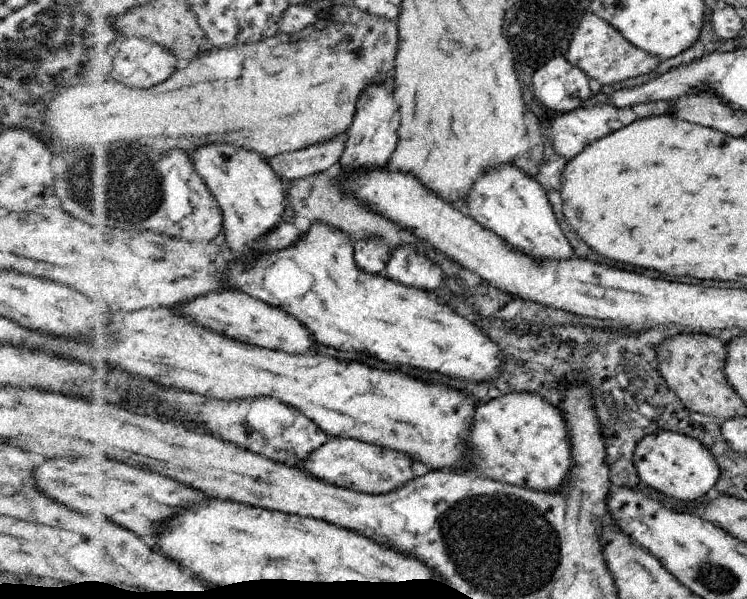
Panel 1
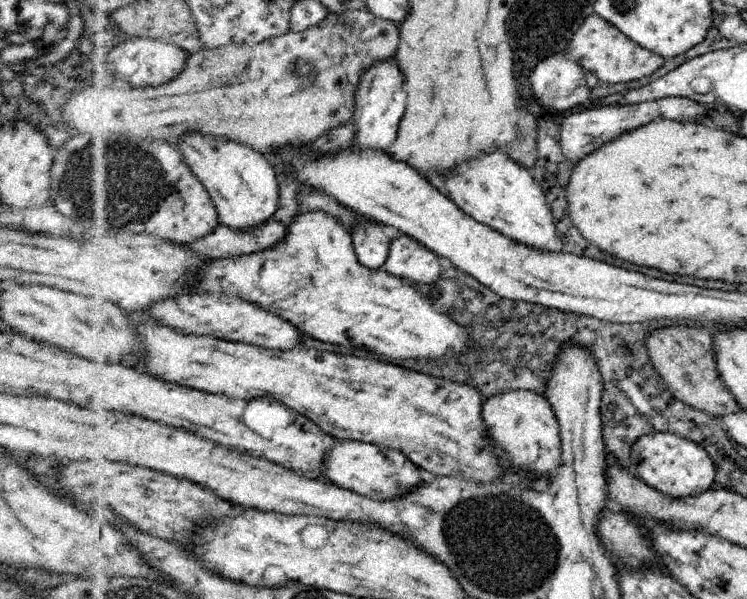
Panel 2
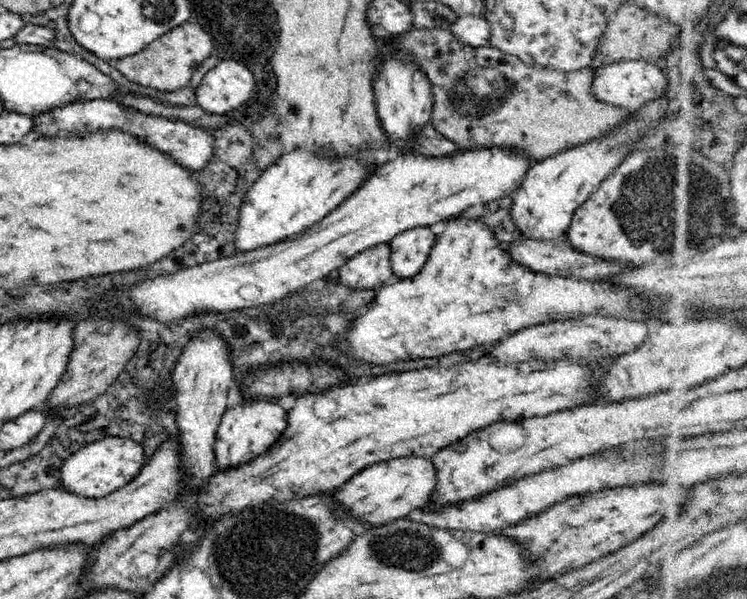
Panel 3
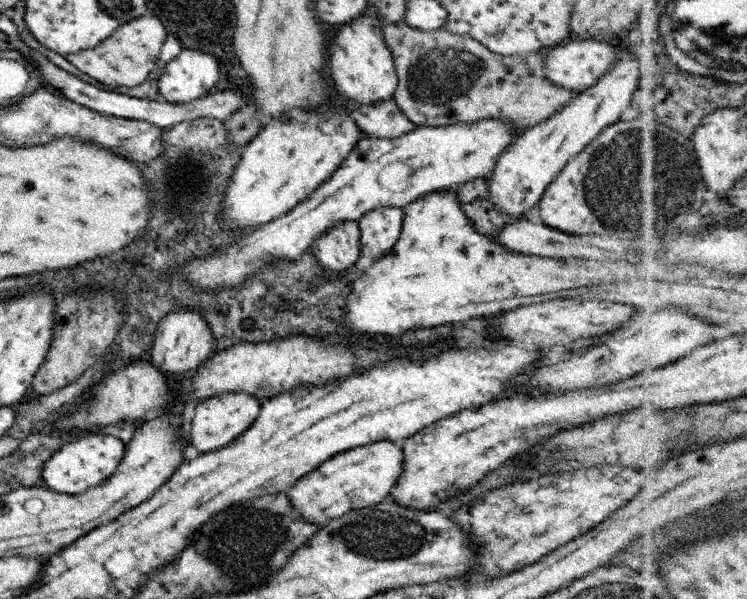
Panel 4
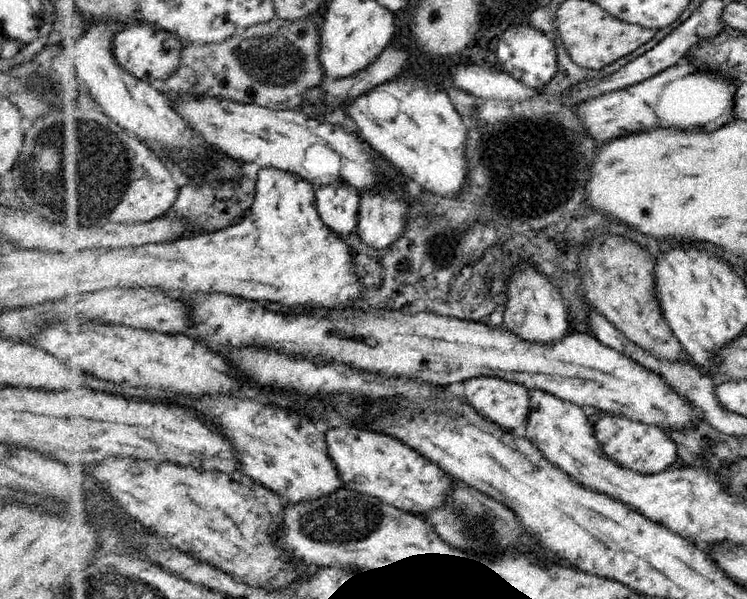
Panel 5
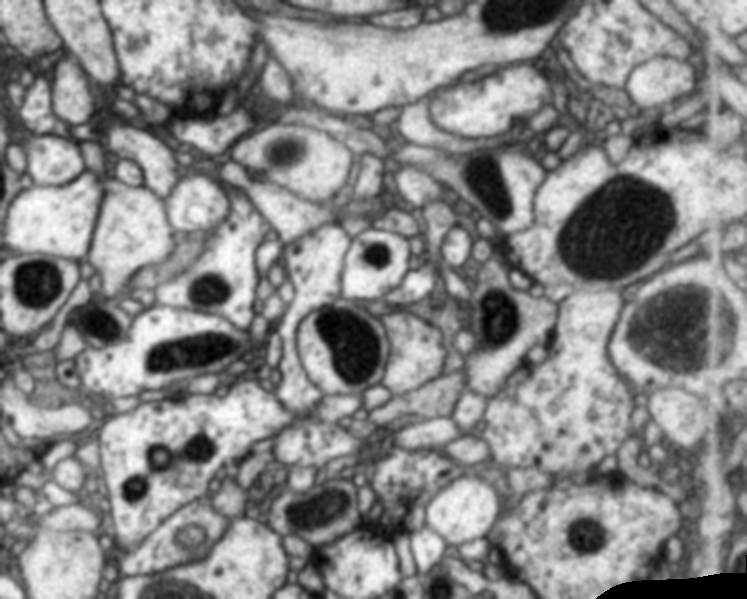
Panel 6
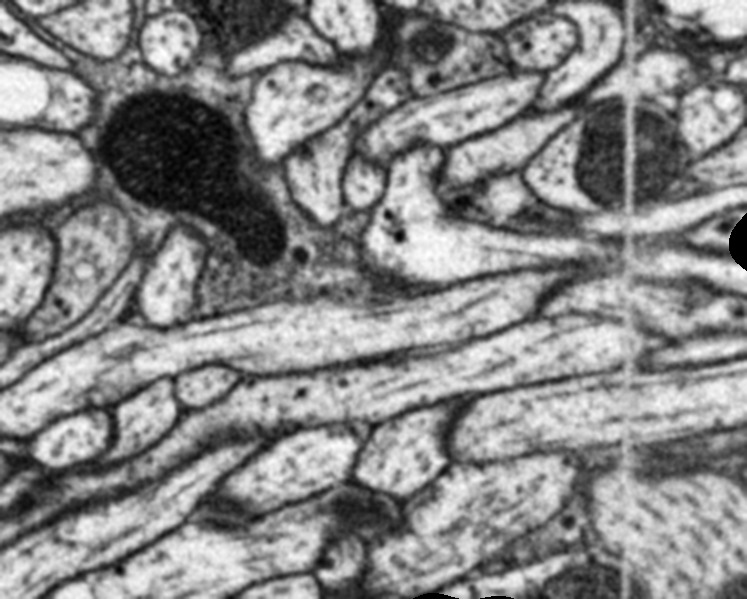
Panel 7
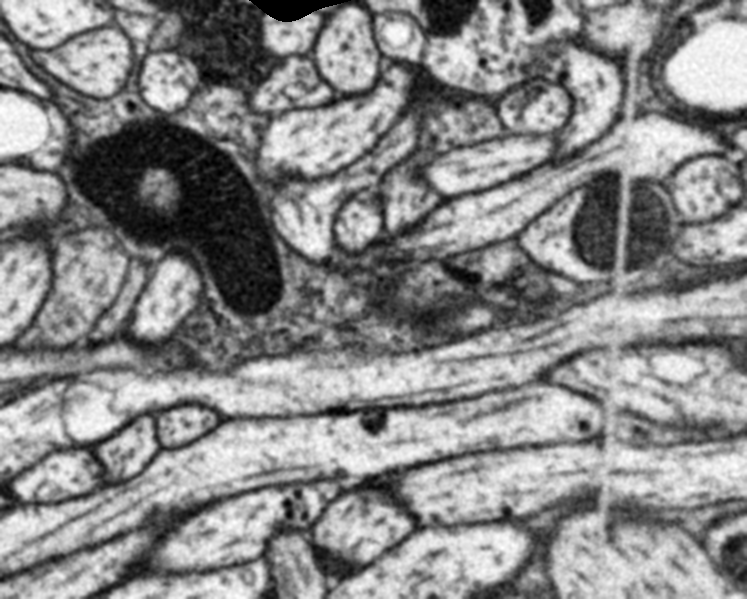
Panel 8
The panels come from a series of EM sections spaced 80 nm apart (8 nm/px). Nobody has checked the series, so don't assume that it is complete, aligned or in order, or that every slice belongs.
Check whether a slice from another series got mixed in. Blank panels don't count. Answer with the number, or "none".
6

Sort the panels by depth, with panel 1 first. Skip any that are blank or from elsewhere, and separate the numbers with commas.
1, 2, 3, 4, 5, 7, 8

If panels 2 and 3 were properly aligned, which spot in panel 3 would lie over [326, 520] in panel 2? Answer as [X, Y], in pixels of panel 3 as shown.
[443, 536]

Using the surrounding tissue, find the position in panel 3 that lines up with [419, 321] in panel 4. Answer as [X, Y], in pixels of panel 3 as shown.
[448, 337]

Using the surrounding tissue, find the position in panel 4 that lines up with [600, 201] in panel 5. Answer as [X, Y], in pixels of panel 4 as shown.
[118, 222]

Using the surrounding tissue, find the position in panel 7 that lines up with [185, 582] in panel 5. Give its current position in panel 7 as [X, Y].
[518, 569]

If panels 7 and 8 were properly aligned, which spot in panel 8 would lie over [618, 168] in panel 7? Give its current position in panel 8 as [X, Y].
[611, 237]

